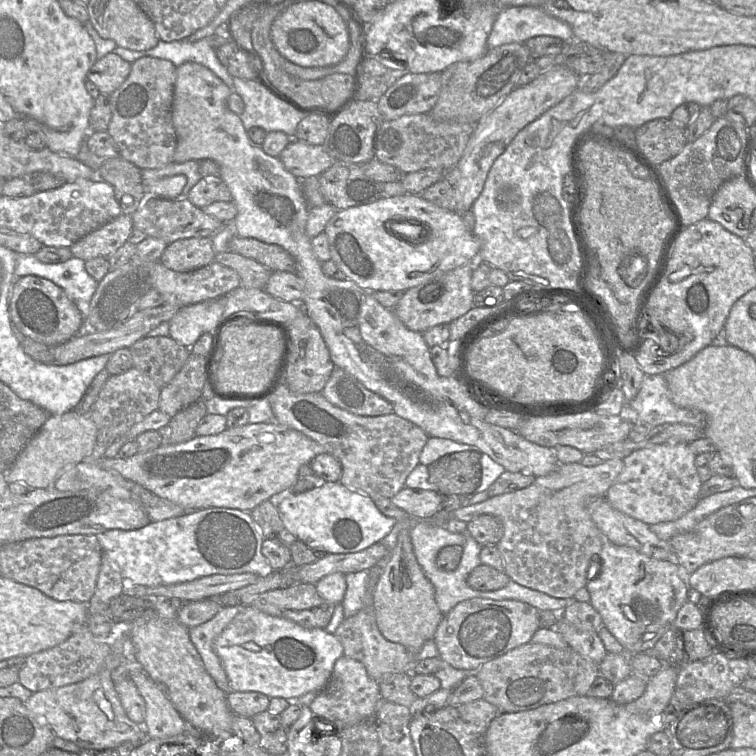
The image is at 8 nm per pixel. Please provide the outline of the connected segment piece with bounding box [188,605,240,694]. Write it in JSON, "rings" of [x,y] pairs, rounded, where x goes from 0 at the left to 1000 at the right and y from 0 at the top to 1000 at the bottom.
{"rings":[[[317,800],[294,803],[276,821],[249,831],[251,845],[265,865],[272,888],[288,910],[299,918],[306,917],[306,913],[294,876],[284,861],[283,849],[308,821],[316,804]]]}

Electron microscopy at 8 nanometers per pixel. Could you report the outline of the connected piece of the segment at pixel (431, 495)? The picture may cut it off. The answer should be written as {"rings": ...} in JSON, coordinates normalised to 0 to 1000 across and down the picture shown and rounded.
{"rings":[[[534,644],[517,661],[548,687],[567,688],[581,673],[585,655],[571,648]]]}

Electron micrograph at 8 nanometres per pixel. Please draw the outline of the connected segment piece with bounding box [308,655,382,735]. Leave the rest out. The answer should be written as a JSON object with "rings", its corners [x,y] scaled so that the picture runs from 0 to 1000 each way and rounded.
{"rings":[[[454,866],[443,876],[434,902],[417,918],[407,937],[421,951],[431,955],[440,964],[440,968],[438,968],[437,963],[431,964],[429,959],[418,960],[418,963],[422,962],[422,968],[431,972],[442,971],[444,967],[458,964],[488,950],[495,950],[504,926],[500,902],[488,894],[483,881],[478,876]]]}

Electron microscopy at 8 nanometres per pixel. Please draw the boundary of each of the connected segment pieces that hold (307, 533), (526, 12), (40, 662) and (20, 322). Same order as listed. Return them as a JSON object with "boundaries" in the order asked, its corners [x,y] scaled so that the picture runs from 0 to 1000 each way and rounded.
{"boundaries":[[[[430,638],[422,644],[377,657],[366,669],[377,697],[405,721],[433,731],[468,731],[503,717],[524,693],[521,685],[507,681],[491,657],[463,647],[450,638]]],[[[672,8],[657,20],[644,60],[649,65],[672,57],[694,57],[709,48],[738,49],[749,58],[762,53],[750,30],[724,19],[716,9]]],[[[111,827],[78,853],[36,868],[25,902],[44,917],[102,903],[128,890],[146,864],[139,844],[124,841]]],[[[45,364],[20,368],[13,377],[11,396],[15,423],[32,444],[48,452],[75,458],[108,438],[106,405],[66,370]]]]}

